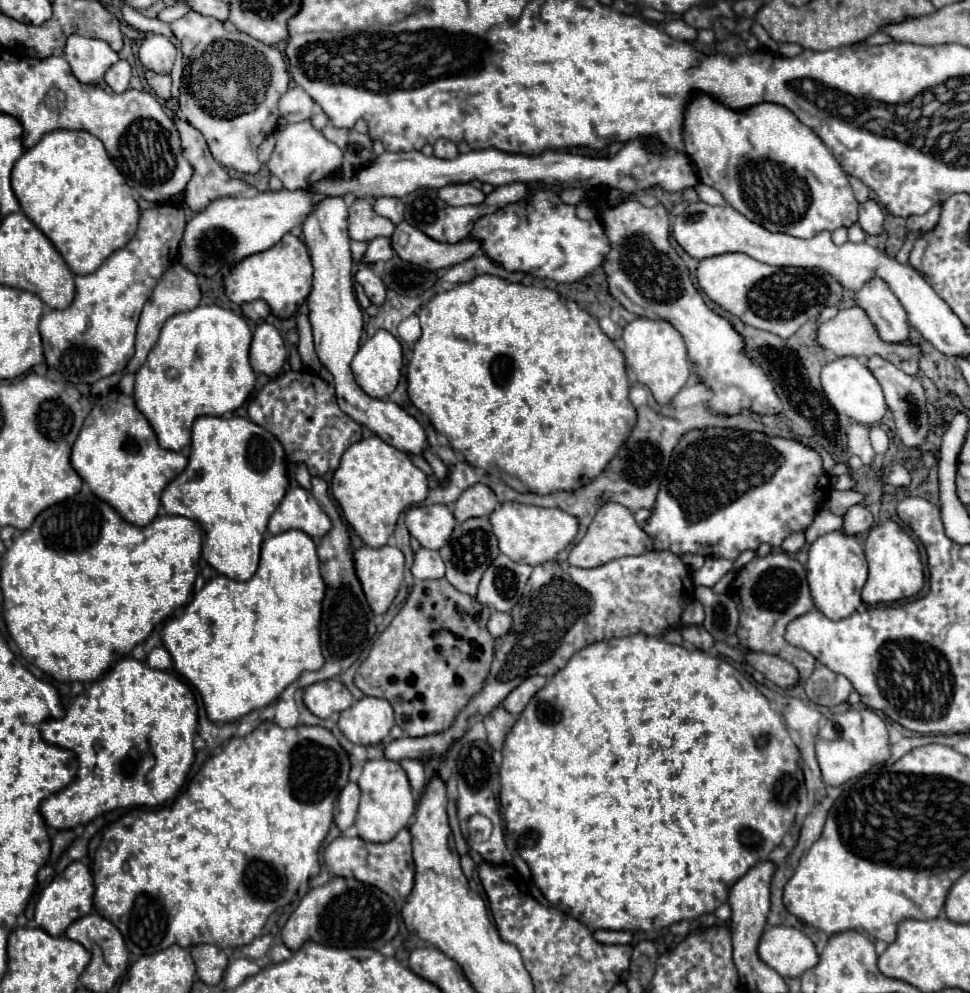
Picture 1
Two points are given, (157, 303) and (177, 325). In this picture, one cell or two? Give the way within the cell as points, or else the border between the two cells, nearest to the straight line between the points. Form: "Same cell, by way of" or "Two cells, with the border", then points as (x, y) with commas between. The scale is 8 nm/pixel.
Two cells, with the border (135, 373), (144, 365), (148, 354), (158, 343), (160, 332), (166, 320), (176, 314), (194, 310), (195, 307), (198, 307), (203, 302)

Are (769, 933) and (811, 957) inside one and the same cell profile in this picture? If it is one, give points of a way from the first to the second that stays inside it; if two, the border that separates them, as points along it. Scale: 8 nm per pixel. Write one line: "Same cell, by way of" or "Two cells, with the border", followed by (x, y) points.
Same cell, by way of (802, 959)

